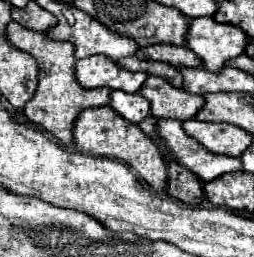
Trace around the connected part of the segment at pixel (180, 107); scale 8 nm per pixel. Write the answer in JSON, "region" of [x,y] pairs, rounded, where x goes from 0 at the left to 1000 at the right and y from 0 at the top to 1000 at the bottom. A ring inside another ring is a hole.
{"region":[[[583,296],[551,366],[591,389],[591,436],[606,459],[630,467],[693,459],[724,475],[764,459],[803,412],[803,374],[772,374],[717,342],[685,342],[669,335],[669,319],[622,296]]]}

